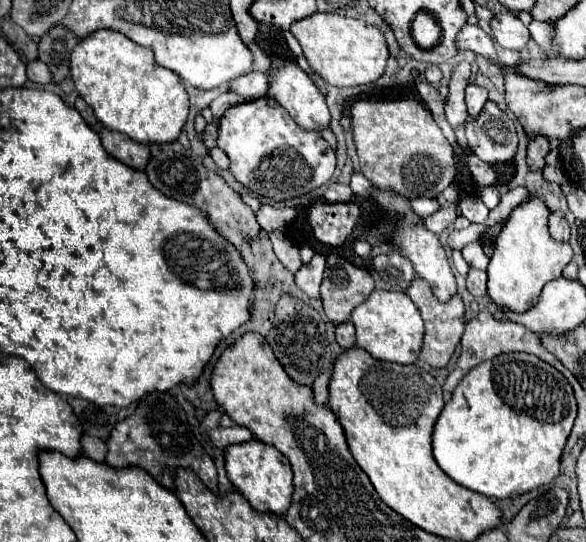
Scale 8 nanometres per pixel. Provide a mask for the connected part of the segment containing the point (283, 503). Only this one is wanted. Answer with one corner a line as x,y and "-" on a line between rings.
249,440
243,444
233,444
225,448
225,470
231,484
249,500
249,504
259,512
273,512
285,516
293,498
293,470
287,458
269,444
259,440

